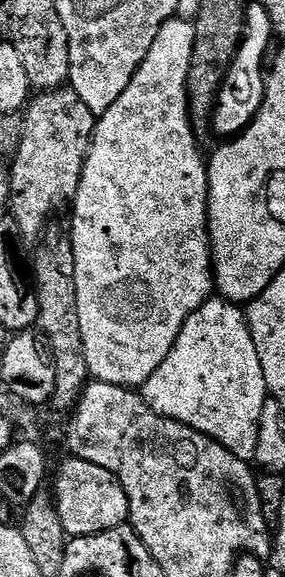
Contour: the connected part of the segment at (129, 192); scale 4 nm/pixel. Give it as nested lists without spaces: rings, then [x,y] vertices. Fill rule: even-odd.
[[[175,16],[160,28],[158,39],[154,39],[154,47],[150,47],[134,79],[130,79],[130,87],[126,87],[126,91],[118,95],[118,103],[114,103],[110,111],[99,114],[76,199],[70,206],[70,212],[72,212],[70,236],[76,272],[78,327],[82,327],[82,347],[86,351],[89,374],[95,380],[105,381],[111,385],[142,387],[146,379],[150,379],[150,375],[154,375],[154,371],[162,367],[162,359],[170,355],[170,347],[174,347],[178,339],[178,331],[182,331],[182,323],[186,323],[186,319],[190,319],[190,315],[198,311],[198,307],[202,307],[202,303],[206,303],[214,293],[212,240],[208,237],[208,166],[205,154],[201,152],[200,145],[196,141],[195,131],[192,130],[192,121],[188,116],[187,71],[190,70],[194,45],[193,22],[184,21]]]

